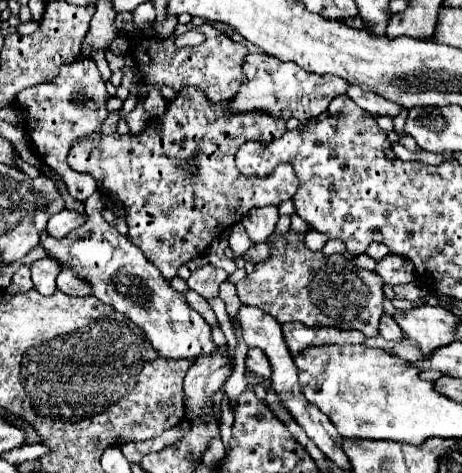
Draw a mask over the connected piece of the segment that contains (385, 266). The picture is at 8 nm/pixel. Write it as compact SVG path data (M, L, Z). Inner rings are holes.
M392 253L388 257L384 257L382 261L378 261L374 271L384 279L384 283L390 283L390 285L410 283L416 279L414 265L408 259L400 257L400 255L392 255Z

